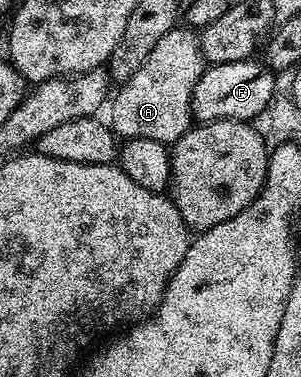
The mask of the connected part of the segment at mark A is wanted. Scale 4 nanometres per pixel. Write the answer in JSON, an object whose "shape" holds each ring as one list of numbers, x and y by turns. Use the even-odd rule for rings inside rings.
{"shape":[[181,24,174,26,171,32,167,32,167,36,163,36,163,40,159,40,159,44,155,44,155,48,151,48,151,56,143,60,139,72,135,72,131,80,120,83,118,90,121,91,118,94,116,91,112,95,113,115,107,118,107,122,113,133,121,140,146,138,147,140,159,140,166,144,178,142,194,125,191,96,195,92,195,84,199,84,199,76,205,70,206,65,198,31]]}

